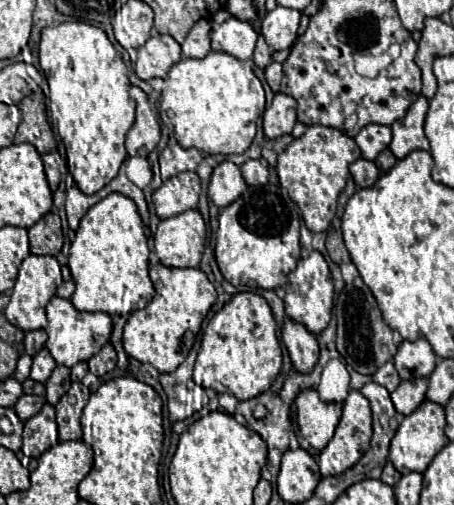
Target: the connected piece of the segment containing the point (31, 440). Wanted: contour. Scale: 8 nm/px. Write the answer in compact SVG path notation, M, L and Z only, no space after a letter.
M45 404L39 414L25 422L23 430L23 454L29 458L39 458L45 450L55 446L57 438L57 422L55 422L55 408Z

